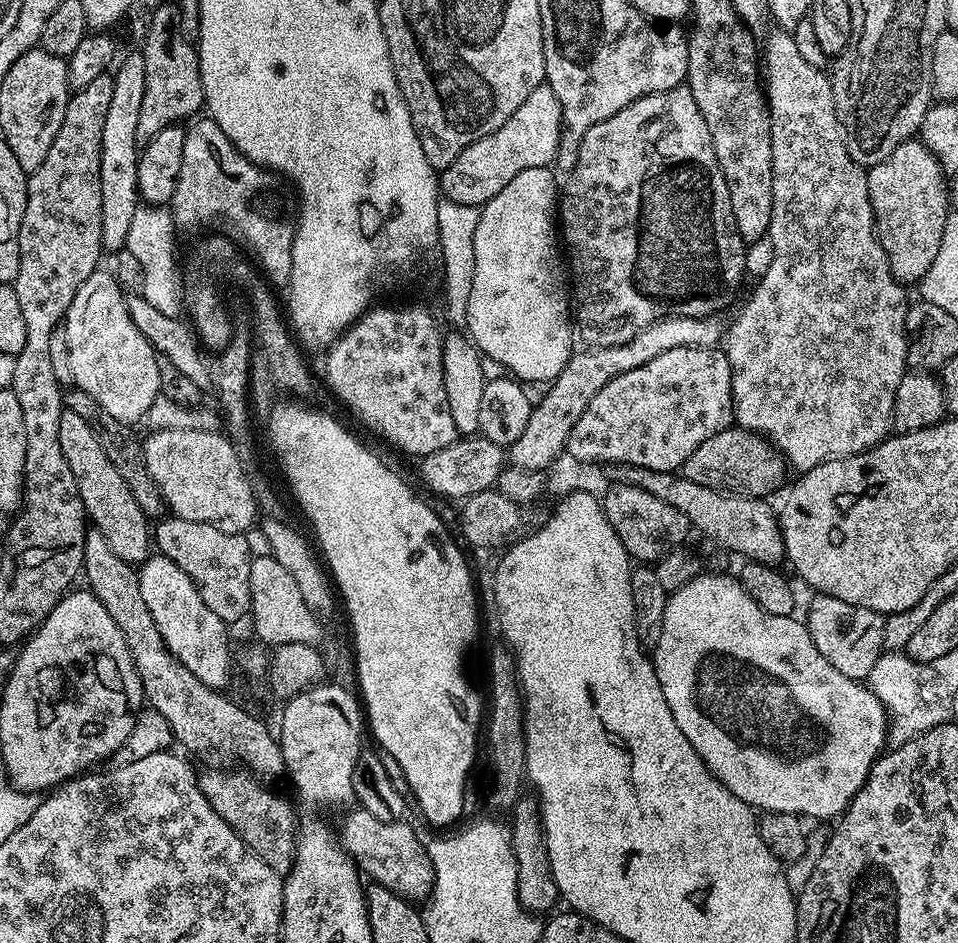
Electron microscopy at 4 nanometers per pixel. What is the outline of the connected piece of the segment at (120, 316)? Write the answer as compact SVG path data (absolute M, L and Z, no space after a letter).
M97 270L78 286L78 294L74 294L74 302L70 302L68 313L62 321L66 330L69 346L69 366L72 384L90 394L98 406L111 417L120 419L124 424L135 425L135 420L143 421L147 417L152 403L161 395L159 386L159 370L156 361L157 351L150 342L134 326L128 313L126 293L111 271Z

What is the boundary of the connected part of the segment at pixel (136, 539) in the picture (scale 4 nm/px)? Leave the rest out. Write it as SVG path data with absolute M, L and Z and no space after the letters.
M65 410L58 422L58 442L62 442L62 454L66 454L66 462L74 474L74 482L78 482L78 494L84 503L87 519L106 538L106 542L110 542L110 550L114 550L114 554L118 554L122 562L133 566L143 564L150 555L149 517L134 502L134 495L130 494L126 482L102 450L90 423L81 414Z

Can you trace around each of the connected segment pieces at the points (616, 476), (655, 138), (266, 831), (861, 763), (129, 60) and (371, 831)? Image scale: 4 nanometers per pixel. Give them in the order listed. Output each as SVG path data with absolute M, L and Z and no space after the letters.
M614 464L607 469L609 481L617 484L629 484L630 486L638 486L642 490L646 490L646 494L654 494L654 498L662 498L662 502L666 502L666 506L674 506L674 510L678 510L682 514L686 514L689 525L693 529L696 528L704 536L709 536L719 547L727 549L728 552L743 558L748 562L757 564L779 565L779 560L785 559L784 539L780 533L780 521L777 513L772 512L770 505L766 504L763 499L755 496L739 495L739 494L721 494L715 488L707 488L698 485L696 482L688 481L684 475L676 472L655 472L654 470L646 470L638 466L630 466L629 464Z
M687 86L638 98L630 102L630 106L622 106L622 110L606 118L606 122L590 126L590 130L586 130L586 138L582 138L576 165L567 173L565 180L568 181L565 184L563 181L562 191L558 196L558 224L562 229L562 244L566 249L566 264L570 269L574 328L579 339L581 336L585 340L583 342L585 345L605 348L625 344L630 342L630 338L634 338L634 334L638 334L646 326L658 322L664 316L715 316L728 300L728 292L724 287L727 284L732 288L739 286L740 279L744 276L746 245L736 229L730 206L730 190L718 166L718 158L710 142L710 130L706 130L706 118L702 118L702 110L698 110L698 102L694 102L694 94L690 94Z
M208 770L212 772L203 772L199 773L198 779L200 781L200 789L202 790L202 794L206 794L206 798L210 802L210 806L214 806L214 810L219 814L221 818L223 818L228 825L235 830L235 832L242 838L242 842L246 845L246 847L251 850L251 852L256 855L258 858L262 858L262 862L266 862L266 866L270 866L270 870L274 870L277 872L281 878L288 875L288 872L292 869L292 863L294 862L294 854L296 853L296 837L298 835L298 819L296 820L296 816L292 813L292 808L287 804L286 801L283 800L280 796L275 796L274 793L271 792L270 789L267 788L267 783L261 782L255 775L249 774L244 770L236 770L240 772L230 772L234 770Z
M701 574L669 595L666 614L658 622L660 637L656 640L656 649L650 652L650 659L656 668L662 694L666 694L666 706L670 706L674 722L678 722L678 730L682 730L682 734L690 738L690 746L698 750L705 766L722 782L722 786L726 786L726 790L730 790L730 794L734 794L753 810L759 810L761 813L794 814L809 821L828 820L831 816L839 818L847 812L848 805L866 782L872 765L885 751L888 739L888 714L871 688L859 680L846 678L846 674L834 670L834 666L830 666L830 662L826 662L826 658L818 654L818 646L814 646L807 627L801 621L799 624L796 619L795 615L766 614L766 610L762 610L762 606L758 606L758 602L754 602L754 598L746 594L746 590L735 575Z
M143 55L128 56L119 61L112 76L110 110L106 110L106 122L102 124L100 147L100 185L102 186L102 249L115 254L125 251L130 222L141 203L138 186L138 162L140 148L136 139L138 110L142 110L142 94L146 94L146 62Z
M352 806L348 810L338 827L338 839L348 855L356 861L361 873L371 883L386 886L386 890L398 894L404 900L427 901L428 895L432 893L434 872L425 841L420 841L419 834L410 825L404 824L403 819L382 822L365 808Z

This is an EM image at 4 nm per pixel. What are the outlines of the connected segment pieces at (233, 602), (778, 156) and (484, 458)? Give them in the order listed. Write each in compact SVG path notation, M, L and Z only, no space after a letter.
M169 515L154 528L154 544L159 555L170 558L190 576L190 582L198 586L202 602L225 622L240 620L252 611L250 598L250 566L254 559L247 539L234 532L223 532L212 524L190 522L181 516Z
M772 30L769 34L768 45L765 48L763 45L762 48L762 68L763 75L765 72L768 78L766 103L768 117L772 120L772 213L766 237L767 243L772 243L772 261L769 262L764 277L757 282L752 300L745 302L736 321L729 323L726 328L726 351L732 375L732 414L739 427L750 433L762 434L789 465L792 463L797 468L797 473L803 474L827 460L869 452L873 446L888 439L893 431L894 394L898 394L898 382L902 382L908 368L906 318L910 299L904 293L907 292L905 285L894 278L888 256L876 237L876 219L870 206L868 174L850 156L844 145L844 133L836 117L836 89L829 73L824 68L810 66L810 62L802 58L792 33L788 30Z
M472 434L458 438L442 450L434 450L434 454L423 457L419 464L420 476L430 491L463 502L474 494L489 491L495 485L500 471L506 466L506 452L501 445L490 442L484 436Z

